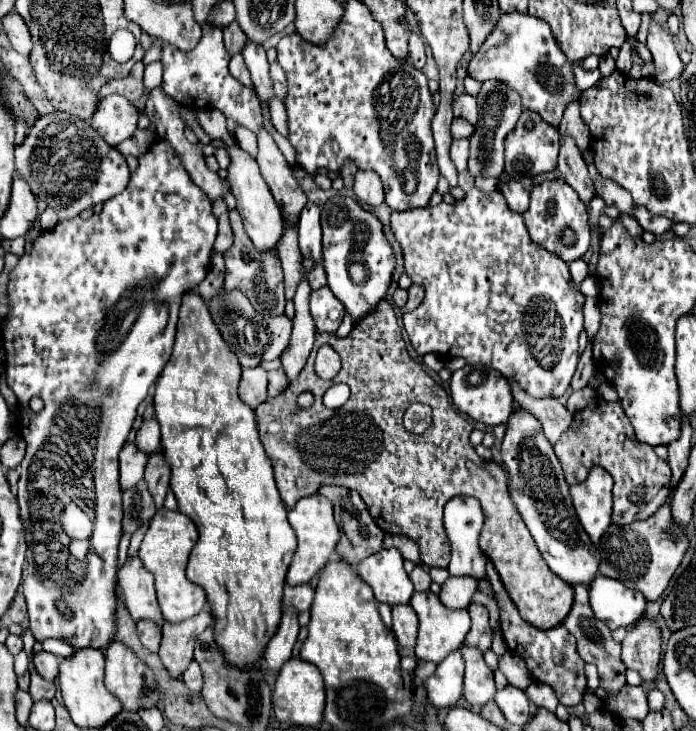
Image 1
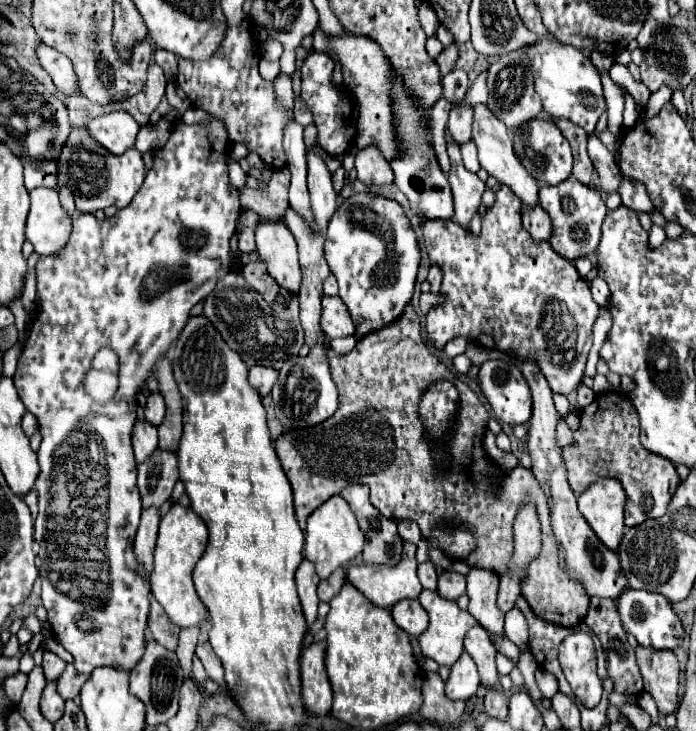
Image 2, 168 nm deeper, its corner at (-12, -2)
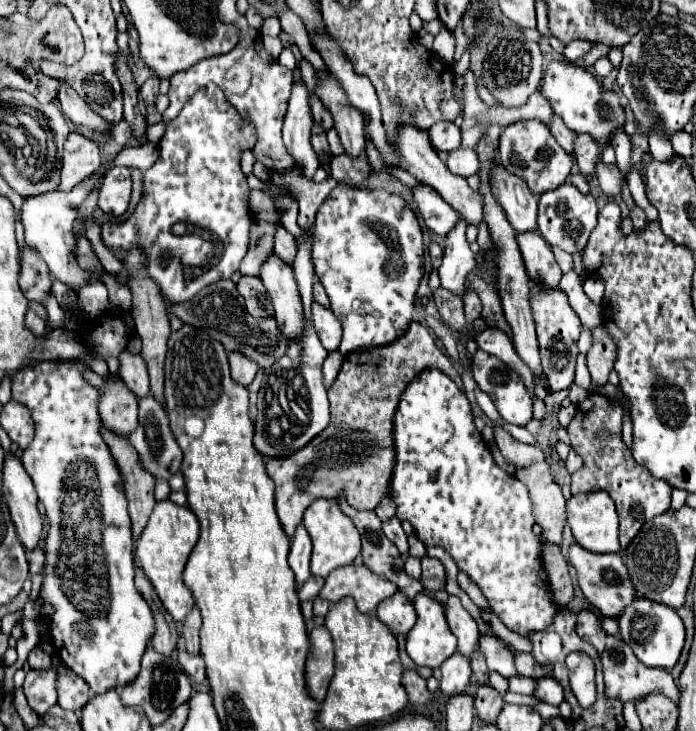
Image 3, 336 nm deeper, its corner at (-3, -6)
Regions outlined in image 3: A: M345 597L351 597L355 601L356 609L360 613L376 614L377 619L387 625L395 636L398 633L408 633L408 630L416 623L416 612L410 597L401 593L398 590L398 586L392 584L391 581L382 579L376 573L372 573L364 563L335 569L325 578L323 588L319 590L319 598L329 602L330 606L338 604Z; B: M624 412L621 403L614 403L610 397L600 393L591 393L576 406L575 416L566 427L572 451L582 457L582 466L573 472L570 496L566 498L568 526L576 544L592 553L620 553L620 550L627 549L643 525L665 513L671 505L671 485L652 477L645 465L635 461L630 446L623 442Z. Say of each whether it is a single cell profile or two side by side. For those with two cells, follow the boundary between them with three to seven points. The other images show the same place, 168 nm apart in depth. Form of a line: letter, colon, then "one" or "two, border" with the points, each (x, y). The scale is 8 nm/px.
A: two, border (397, 589), (376, 606), (376, 613)
B: two, border (570, 494), (602, 490), (610, 496), (617, 516), (617, 533), (621, 549)

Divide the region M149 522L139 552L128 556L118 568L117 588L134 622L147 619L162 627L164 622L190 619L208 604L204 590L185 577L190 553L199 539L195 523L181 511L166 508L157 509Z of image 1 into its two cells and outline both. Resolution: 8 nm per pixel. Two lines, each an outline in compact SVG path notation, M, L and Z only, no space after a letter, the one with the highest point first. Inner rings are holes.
M166 508L157 509L149 522L150 526L145 532L146 535L142 539L138 552L140 560L143 562L145 570L152 573L153 579L155 579L155 594L165 622L185 621L208 607L204 590L185 577L190 553L199 539L198 529L195 523L181 511Z
M138 553L130 555L117 571L117 588L134 622L152 620L163 626L165 622L155 594L155 579L145 570Z

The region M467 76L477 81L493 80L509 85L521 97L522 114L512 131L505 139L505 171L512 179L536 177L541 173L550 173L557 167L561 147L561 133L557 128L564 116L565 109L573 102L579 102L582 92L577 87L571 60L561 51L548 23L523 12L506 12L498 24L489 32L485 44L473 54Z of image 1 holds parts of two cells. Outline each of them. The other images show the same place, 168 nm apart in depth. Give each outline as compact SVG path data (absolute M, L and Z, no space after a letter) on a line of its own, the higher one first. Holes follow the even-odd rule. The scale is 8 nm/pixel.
M506 12L500 17L498 24L489 32L485 44L473 54L468 67L467 76L477 81L493 80L509 85L521 97L523 110L535 111L537 115L552 127L558 127L565 109L573 102L579 102L582 92L577 87L571 60L561 51L548 23L523 12Z
M522 110L522 114L505 139L505 171L512 179L536 177L550 173L557 167L561 147L561 133L556 127L545 123L535 111Z

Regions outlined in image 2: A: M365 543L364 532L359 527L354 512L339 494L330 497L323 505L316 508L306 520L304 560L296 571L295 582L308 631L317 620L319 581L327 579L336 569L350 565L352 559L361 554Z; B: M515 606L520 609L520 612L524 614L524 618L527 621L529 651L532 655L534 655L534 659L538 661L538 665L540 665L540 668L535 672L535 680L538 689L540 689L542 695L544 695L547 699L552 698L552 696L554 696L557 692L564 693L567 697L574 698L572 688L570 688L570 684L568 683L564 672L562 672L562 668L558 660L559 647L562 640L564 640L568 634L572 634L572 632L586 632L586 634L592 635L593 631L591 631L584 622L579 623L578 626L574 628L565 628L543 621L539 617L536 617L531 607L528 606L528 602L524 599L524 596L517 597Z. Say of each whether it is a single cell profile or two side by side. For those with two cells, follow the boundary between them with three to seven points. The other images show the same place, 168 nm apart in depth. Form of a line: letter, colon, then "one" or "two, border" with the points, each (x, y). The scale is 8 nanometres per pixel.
A: two, border (304, 558), (312, 564), (316, 575), (321, 579)
B: two, border (540, 668), (547, 670), (557, 680), (559, 691)

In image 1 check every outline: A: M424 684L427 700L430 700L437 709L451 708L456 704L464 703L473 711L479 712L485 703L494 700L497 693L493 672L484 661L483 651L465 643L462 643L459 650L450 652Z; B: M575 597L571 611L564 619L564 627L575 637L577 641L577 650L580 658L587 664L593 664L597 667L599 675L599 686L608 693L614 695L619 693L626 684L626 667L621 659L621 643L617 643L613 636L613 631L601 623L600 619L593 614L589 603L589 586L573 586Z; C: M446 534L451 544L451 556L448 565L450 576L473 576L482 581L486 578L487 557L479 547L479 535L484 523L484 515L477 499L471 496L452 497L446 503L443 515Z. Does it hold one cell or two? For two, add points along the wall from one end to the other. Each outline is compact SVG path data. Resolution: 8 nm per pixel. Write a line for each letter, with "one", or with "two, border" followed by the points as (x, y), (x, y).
A: two, border (459, 650), (464, 663), (462, 702)
B: one
C: one

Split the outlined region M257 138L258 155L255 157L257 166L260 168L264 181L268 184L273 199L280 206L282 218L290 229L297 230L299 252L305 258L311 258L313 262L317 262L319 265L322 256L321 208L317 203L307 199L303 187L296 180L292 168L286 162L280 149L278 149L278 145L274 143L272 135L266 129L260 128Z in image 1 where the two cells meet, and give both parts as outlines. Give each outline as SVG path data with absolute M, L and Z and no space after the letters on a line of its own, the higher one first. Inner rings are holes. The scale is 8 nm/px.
M264 128L257 134L258 152L256 155L262 177L268 184L273 199L280 206L282 218L290 229L296 229L302 208L309 201L303 187L296 180L292 168L274 143L272 135Z
M308 201L299 216L297 225L299 252L305 258L311 258L313 262L321 264L322 256L322 231L321 208L317 203Z

